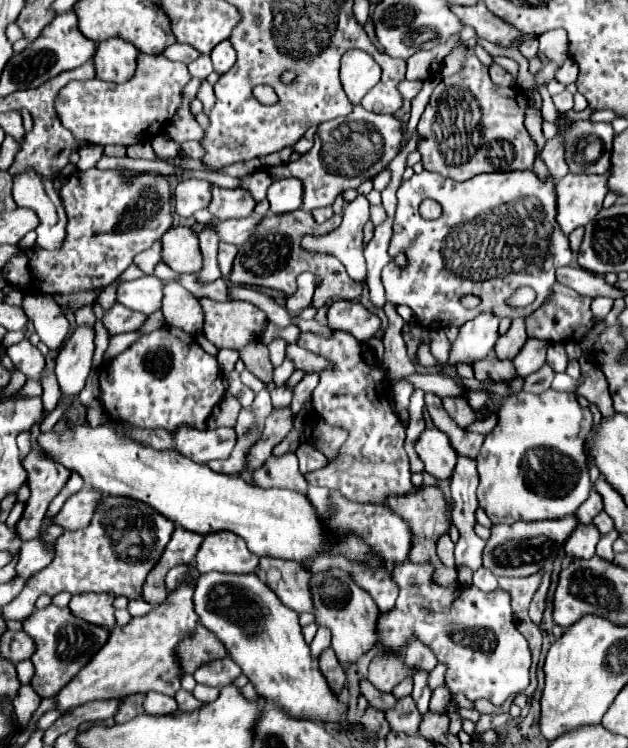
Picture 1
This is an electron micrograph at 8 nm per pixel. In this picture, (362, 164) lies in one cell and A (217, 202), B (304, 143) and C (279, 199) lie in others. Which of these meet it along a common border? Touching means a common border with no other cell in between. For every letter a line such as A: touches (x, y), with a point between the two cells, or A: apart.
A: touches (249, 193)
B: touches (313, 142)
C: touches (288, 177)

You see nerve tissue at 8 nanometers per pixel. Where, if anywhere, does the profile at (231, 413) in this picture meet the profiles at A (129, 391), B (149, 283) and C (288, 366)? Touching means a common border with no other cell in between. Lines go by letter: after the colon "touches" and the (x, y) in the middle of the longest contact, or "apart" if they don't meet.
A: touches (214, 408)
B: apart
C: apart

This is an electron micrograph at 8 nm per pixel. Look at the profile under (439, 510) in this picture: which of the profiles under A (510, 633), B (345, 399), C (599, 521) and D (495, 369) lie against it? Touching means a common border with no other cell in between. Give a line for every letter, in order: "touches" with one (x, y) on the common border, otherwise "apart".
A: touches (432, 573)
B: touches (397, 493)
C: apart
D: apart

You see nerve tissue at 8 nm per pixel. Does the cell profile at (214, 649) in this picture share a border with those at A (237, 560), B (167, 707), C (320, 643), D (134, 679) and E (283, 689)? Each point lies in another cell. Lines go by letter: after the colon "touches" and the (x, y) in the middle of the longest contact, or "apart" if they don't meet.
A: apart
B: apart
C: apart
D: touches (177, 644)
E: touches (215, 635)

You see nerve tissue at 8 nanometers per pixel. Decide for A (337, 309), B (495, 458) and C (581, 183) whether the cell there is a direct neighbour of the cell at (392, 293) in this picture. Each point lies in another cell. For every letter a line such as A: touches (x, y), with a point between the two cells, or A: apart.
A: apart
B: apart
C: touches (554, 212)

